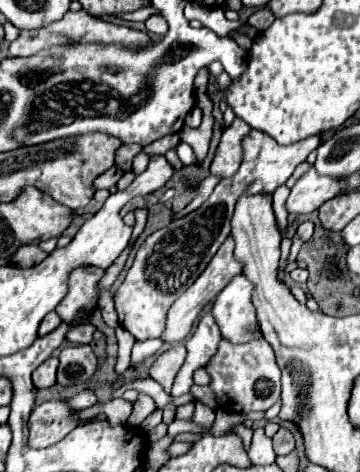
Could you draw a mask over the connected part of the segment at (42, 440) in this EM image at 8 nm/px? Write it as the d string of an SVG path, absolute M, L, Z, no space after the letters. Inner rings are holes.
M50 400L36 406L30 414L28 428L28 446L30 448L48 448L60 442L70 430L78 426L78 420L70 418L70 410L62 400Z

